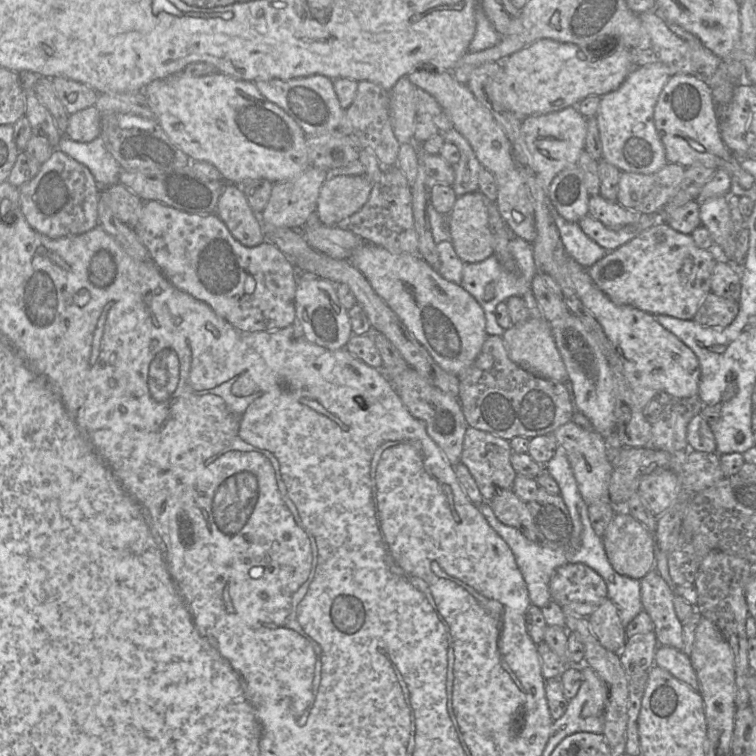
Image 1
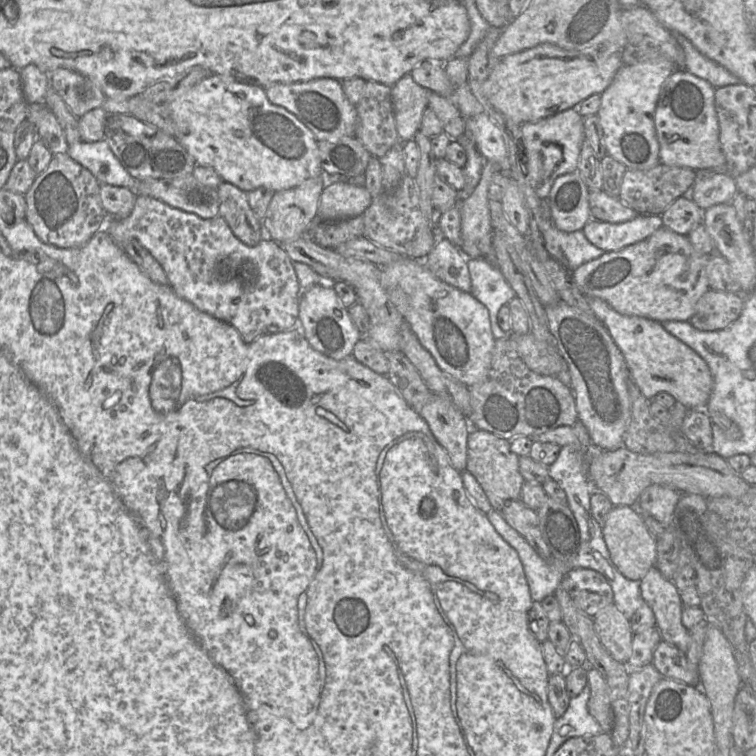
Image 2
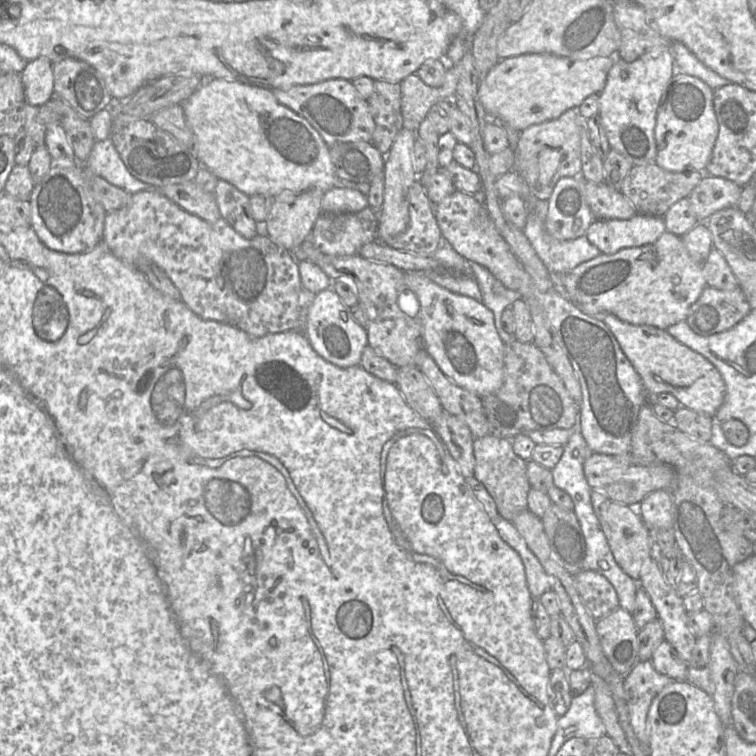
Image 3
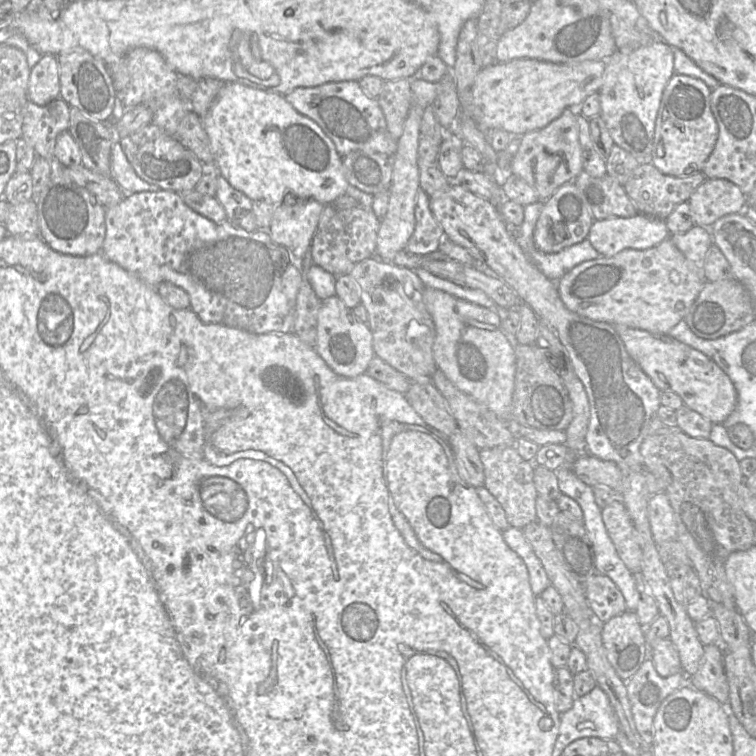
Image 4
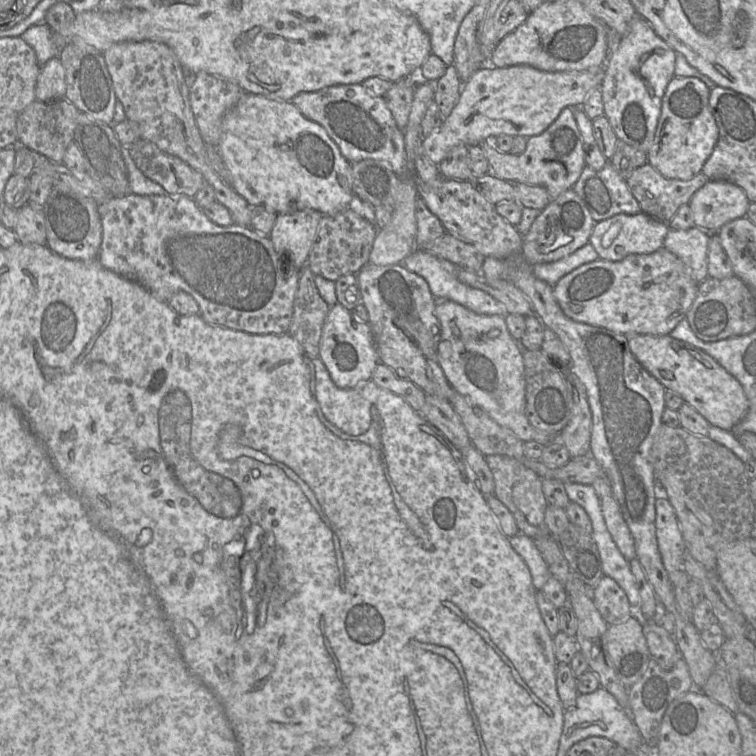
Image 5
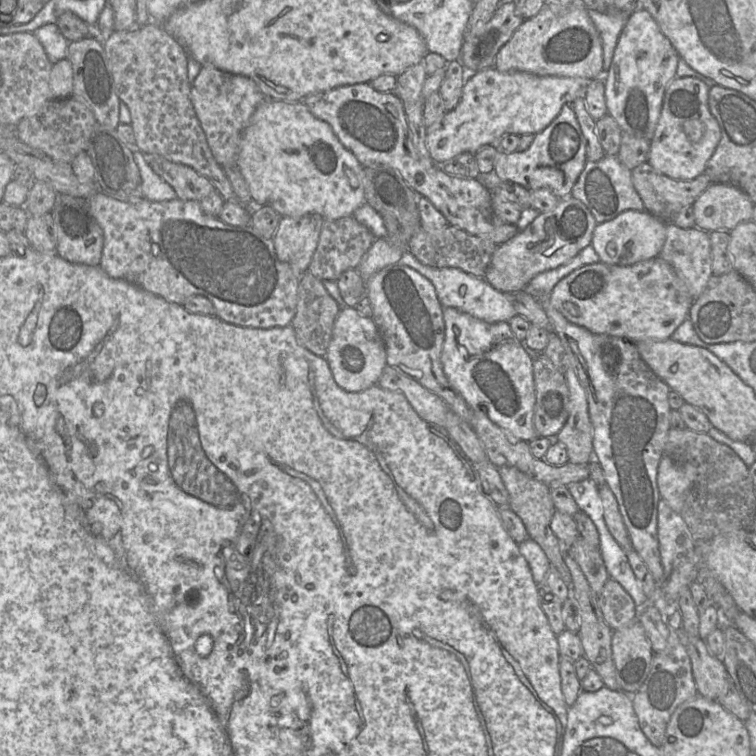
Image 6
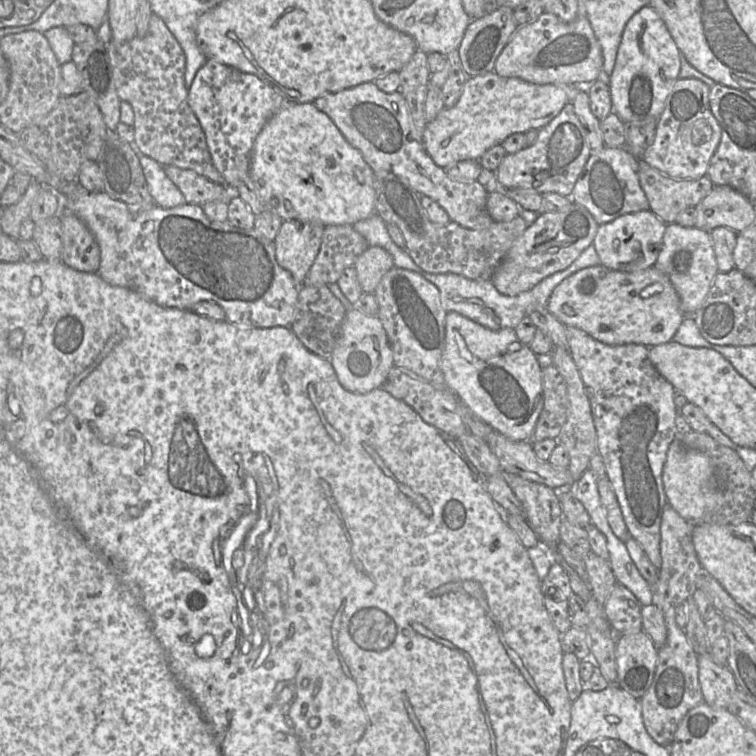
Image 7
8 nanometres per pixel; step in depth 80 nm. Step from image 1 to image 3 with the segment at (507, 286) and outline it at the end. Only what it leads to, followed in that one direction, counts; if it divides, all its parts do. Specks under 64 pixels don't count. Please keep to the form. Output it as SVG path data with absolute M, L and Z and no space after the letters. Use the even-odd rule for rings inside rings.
M470 262L471 274L476 280L482 293L482 303L494 314L494 324L496 330L507 344L515 340L514 334L507 333L502 326L502 312L510 307L512 302L521 298L513 290L505 287L494 275L484 266L477 262Z

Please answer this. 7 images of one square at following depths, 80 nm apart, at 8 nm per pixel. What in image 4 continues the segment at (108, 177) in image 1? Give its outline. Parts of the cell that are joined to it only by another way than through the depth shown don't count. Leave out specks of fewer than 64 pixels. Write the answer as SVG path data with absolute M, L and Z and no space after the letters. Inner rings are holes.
M119 141L112 145L111 150L111 178L123 192L132 195L144 191L159 191L160 187L141 179L128 161Z

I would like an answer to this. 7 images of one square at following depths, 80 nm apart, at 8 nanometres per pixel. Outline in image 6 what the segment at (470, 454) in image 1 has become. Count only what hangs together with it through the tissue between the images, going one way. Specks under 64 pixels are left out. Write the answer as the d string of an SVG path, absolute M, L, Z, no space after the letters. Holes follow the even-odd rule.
M508 466L496 468L498 469L508 491L510 508L521 518L529 537L543 549L551 566L559 572L561 578L568 587L568 598L574 598L572 577L569 568L563 559L563 545L550 527L551 519L556 511L550 494L551 488L543 482L528 476L517 468Z

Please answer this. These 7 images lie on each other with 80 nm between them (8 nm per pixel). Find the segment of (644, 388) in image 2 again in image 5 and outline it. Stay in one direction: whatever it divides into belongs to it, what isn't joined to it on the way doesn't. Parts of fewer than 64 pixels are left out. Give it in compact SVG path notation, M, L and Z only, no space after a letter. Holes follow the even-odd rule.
M626 334L638 362L667 390L682 397L712 426L731 431L747 414L749 402L739 381L712 356L668 335Z

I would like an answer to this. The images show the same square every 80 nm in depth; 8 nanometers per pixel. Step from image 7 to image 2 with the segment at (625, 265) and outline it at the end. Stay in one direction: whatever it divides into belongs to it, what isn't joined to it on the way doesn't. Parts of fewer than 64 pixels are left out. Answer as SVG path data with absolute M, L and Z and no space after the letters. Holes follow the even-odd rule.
M640 215L622 223L590 219L582 229L585 237L604 252L618 251L649 237L663 226L660 215Z

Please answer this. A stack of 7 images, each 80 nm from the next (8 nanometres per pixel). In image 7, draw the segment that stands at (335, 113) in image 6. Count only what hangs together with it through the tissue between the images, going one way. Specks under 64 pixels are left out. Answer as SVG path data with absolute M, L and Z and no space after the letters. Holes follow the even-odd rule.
M372 81L336 93L320 96L313 104L329 116L349 144L361 152L364 160L375 173L387 171L396 175L419 194L428 196L436 201L447 212L450 220L462 227L482 230L492 224L493 219L486 207L487 189L478 180L464 181L451 179L447 172L432 160L423 143L411 138L408 107L405 98L400 92L383 92Z

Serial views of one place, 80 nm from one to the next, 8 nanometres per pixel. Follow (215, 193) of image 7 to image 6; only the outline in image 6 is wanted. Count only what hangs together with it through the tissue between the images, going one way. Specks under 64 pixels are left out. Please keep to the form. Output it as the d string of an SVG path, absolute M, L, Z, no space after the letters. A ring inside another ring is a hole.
M143 154L152 170L166 181L182 200L200 201L216 191L213 184L193 168L169 161L157 154Z

